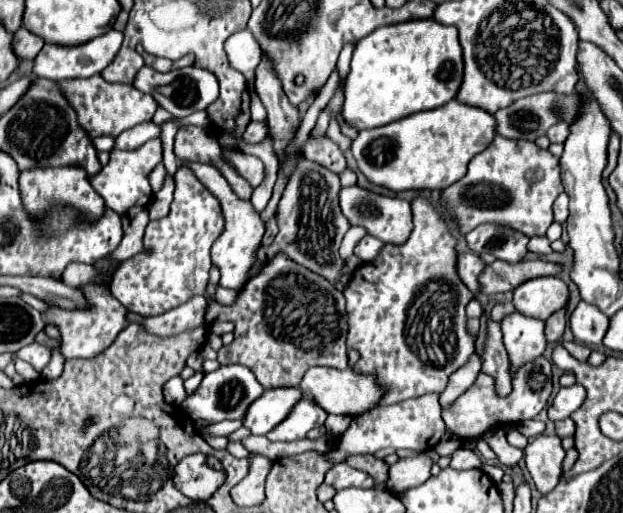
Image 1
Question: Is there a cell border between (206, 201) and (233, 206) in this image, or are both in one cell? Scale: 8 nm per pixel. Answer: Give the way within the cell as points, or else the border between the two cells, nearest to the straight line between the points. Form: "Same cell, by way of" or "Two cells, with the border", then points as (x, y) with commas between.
Two cells, with the border (187, 167), (190, 167), (196, 178), (220, 200), (221, 211), (223, 211), (225, 216), (225, 228), (224, 231), (221, 231), (221, 236), (213, 243)

